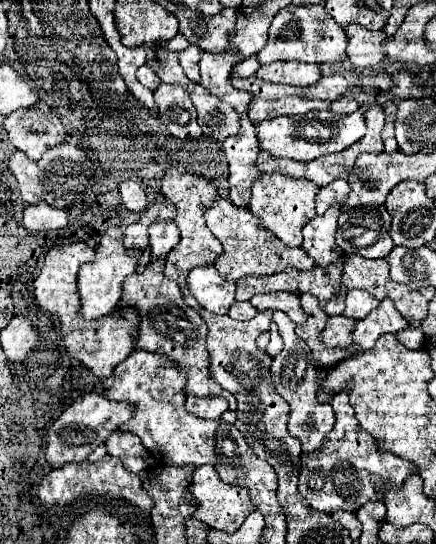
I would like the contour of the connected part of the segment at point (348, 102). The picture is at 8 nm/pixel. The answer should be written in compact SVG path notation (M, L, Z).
M340 97L332 103L332 113L338 113L338 115L352 115L356 109L360 107L360 103L354 99L354 97Z

